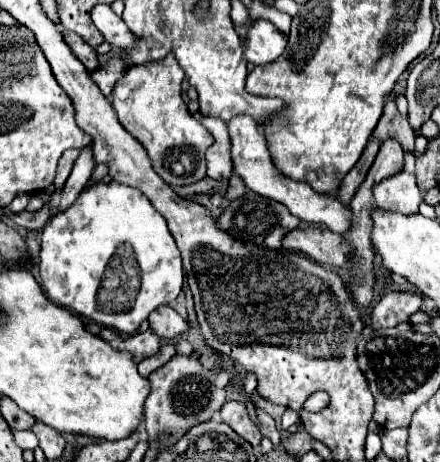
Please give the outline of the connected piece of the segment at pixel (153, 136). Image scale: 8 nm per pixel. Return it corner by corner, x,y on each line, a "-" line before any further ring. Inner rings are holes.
169,54
159,62
133,66
125,72
125,78
121,78
121,82
117,82
113,90
113,108
117,112
121,126
143,144
153,162
155,172
161,174
161,178
171,186
181,186
183,178
181,174
173,172
173,158
181,152
189,152
187,146
213,144
213,136
205,130
205,126
199,120
195,120
189,114
187,104
181,98
183,78
183,70
177,66
173,54

